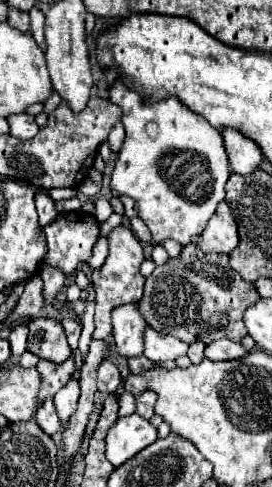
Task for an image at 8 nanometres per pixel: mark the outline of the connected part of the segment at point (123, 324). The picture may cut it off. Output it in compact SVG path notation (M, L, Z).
M121 305L111 311L113 339L121 357L133 357L143 353L143 331L147 323L143 321L137 305Z

